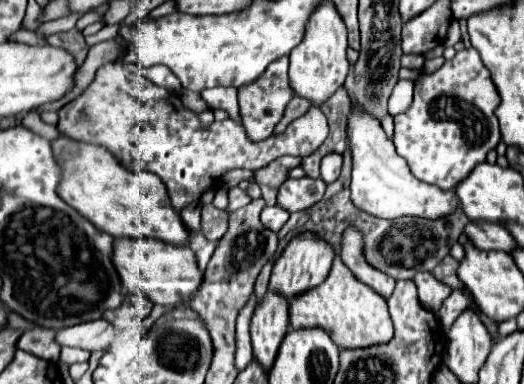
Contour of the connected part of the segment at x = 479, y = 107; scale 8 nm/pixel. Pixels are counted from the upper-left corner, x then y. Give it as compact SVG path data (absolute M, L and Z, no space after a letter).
M461 50L435 74L415 80L413 104L395 116L393 144L397 154L407 160L417 180L455 190L477 164L485 162L487 152L501 140L499 122L493 114L497 104L499 92L477 50Z

